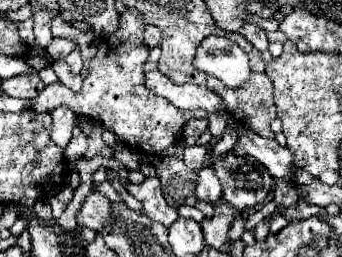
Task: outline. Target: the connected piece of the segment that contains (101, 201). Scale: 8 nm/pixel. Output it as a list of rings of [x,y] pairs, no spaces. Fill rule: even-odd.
[[[90,193],[84,201],[84,205],[80,207],[80,211],[76,213],[76,223],[80,227],[98,231],[104,225],[110,225],[112,217],[114,217],[112,203],[100,193]]]

